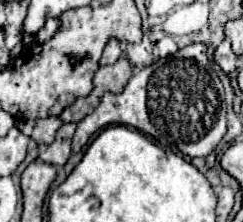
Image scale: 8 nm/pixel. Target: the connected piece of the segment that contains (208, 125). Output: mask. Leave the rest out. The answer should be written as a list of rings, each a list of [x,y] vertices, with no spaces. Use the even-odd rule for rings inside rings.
[[[202,43],[188,45],[178,51],[178,63],[174,57],[160,59],[132,75],[120,95],[104,93],[94,113],[78,123],[72,151],[78,153],[96,131],[108,125],[136,127],[138,131],[152,135],[160,145],[180,149],[190,157],[208,157],[214,153],[226,135],[226,103],[224,87],[218,79],[218,67],[206,55],[206,47]],[[148,91],[152,91],[152,119],[148,109]]]

